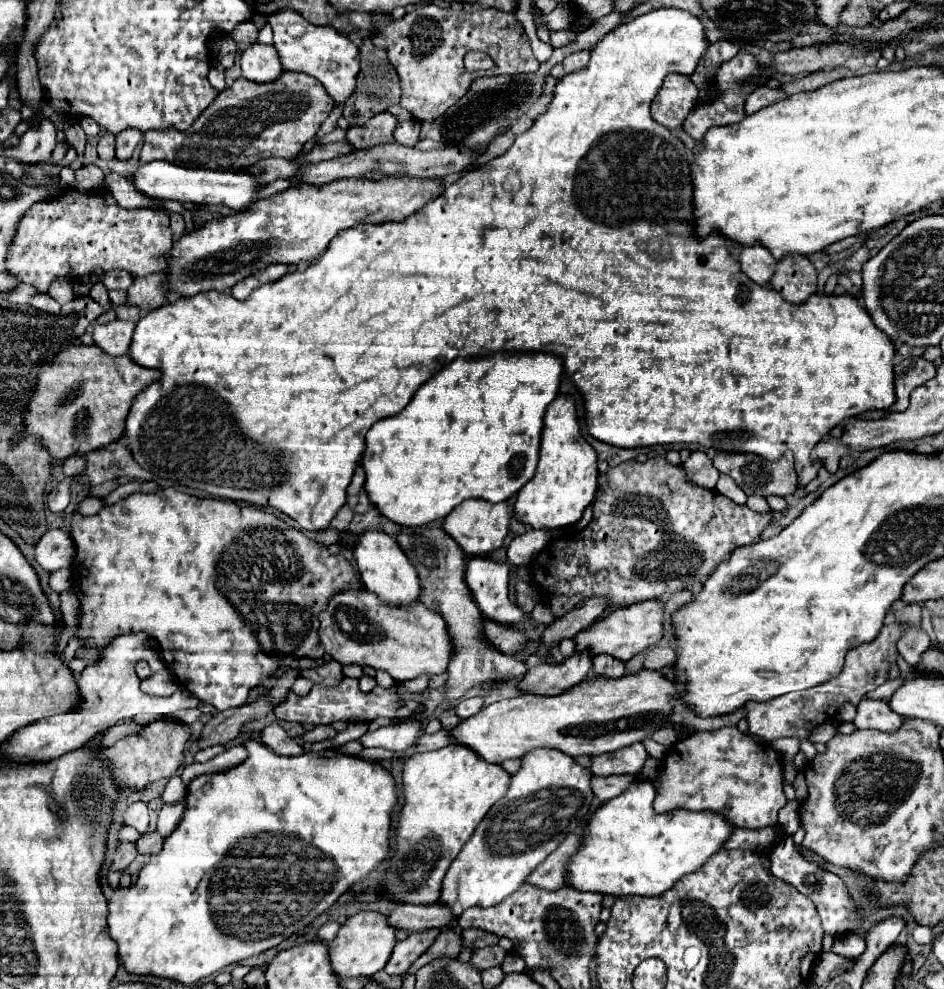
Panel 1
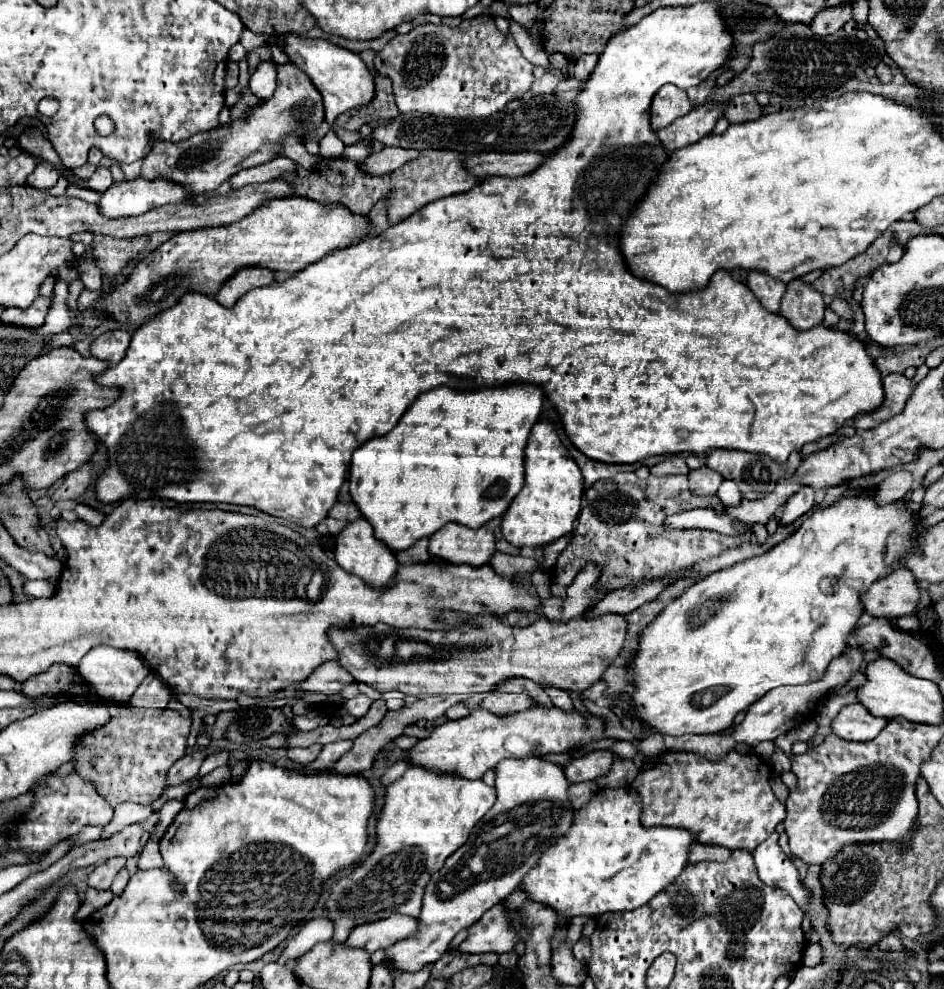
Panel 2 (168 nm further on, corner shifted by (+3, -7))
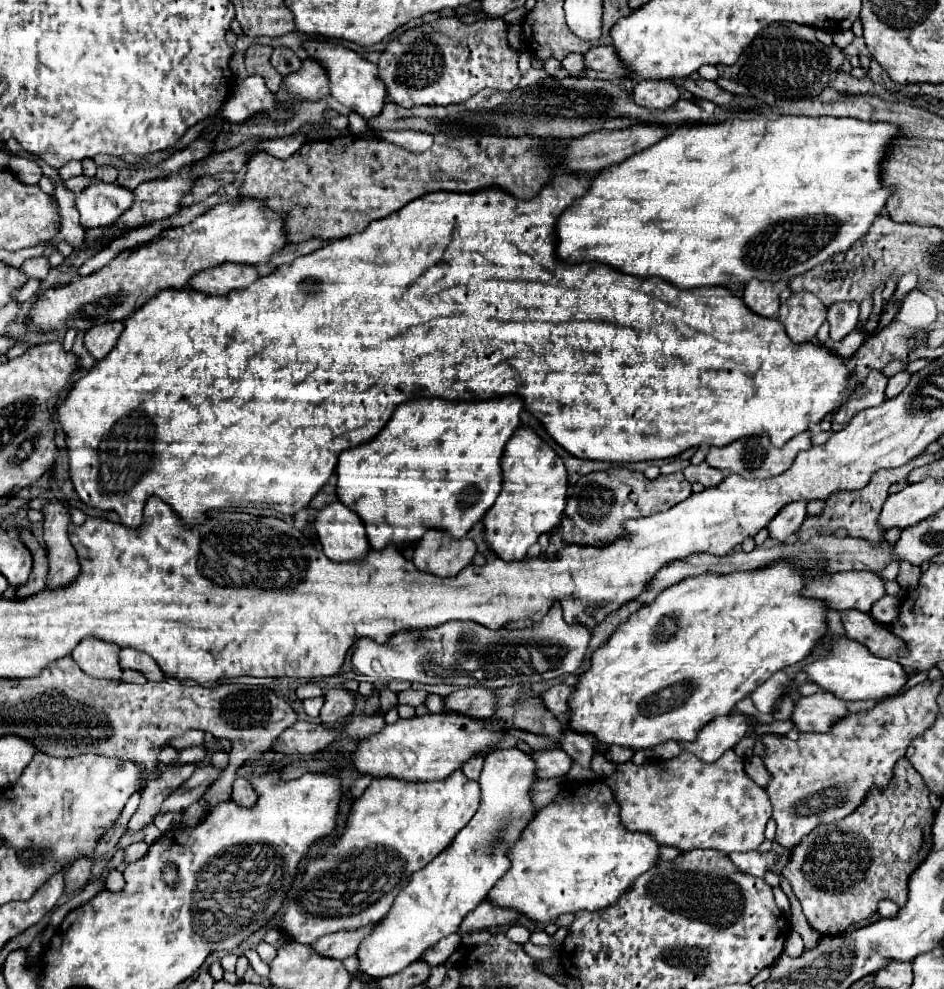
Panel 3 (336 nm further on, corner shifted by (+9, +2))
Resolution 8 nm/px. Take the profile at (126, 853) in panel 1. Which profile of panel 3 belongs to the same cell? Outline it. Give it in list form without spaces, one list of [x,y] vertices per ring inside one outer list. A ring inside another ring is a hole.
[[[79,858],[71,864],[69,872],[65,874],[65,882],[67,882],[67,894],[83,888],[91,876],[91,870],[93,870],[93,860],[91,858]]]

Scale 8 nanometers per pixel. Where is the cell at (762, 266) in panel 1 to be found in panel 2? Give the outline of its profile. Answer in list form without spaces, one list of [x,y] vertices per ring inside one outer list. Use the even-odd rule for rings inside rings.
[[[751,271],[749,273],[749,279],[747,279],[747,285],[749,289],[753,291],[753,295],[757,297],[757,301],[771,313],[779,313],[779,305],[781,305],[781,299],[787,291],[787,285],[781,283],[779,279],[773,279],[765,273],[759,273],[759,271]]]

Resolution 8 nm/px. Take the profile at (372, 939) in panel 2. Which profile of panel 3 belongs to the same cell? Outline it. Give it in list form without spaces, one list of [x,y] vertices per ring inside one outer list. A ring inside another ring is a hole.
[[[369,924],[357,930],[343,930],[343,932],[333,932],[327,934],[323,938],[319,938],[315,944],[315,950],[319,950],[319,954],[327,954],[329,958],[339,958],[345,960],[349,956],[355,956],[359,950],[359,944],[365,936],[369,936],[373,930],[377,928],[377,924]]]

